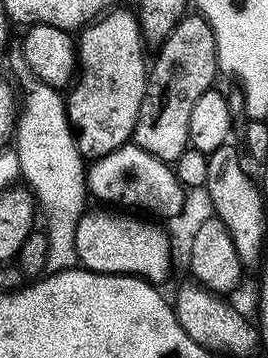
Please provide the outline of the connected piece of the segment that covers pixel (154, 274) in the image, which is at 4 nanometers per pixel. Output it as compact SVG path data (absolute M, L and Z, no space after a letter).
M88 210L81 216L75 228L75 252L81 267L104 275L137 276L148 283L162 284L172 264L167 234L148 222L120 214L124 212L110 211L114 212Z

